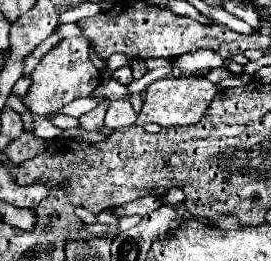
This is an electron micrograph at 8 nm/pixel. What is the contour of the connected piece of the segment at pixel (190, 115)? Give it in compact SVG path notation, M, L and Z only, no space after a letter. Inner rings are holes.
M189 75L189 77L167 77L151 83L147 87L143 99L143 111L137 115L137 125L157 123L161 127L175 127L175 125L193 125L201 119L201 113L207 109L213 95L217 95L217 85L205 79L205 75Z

